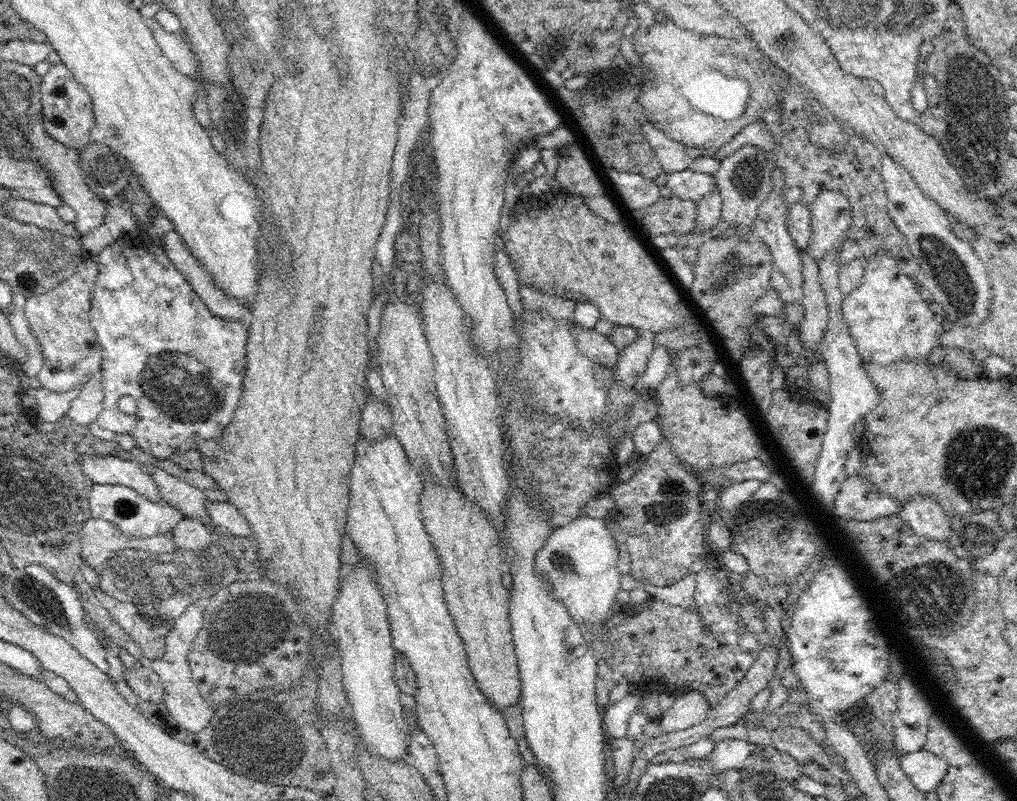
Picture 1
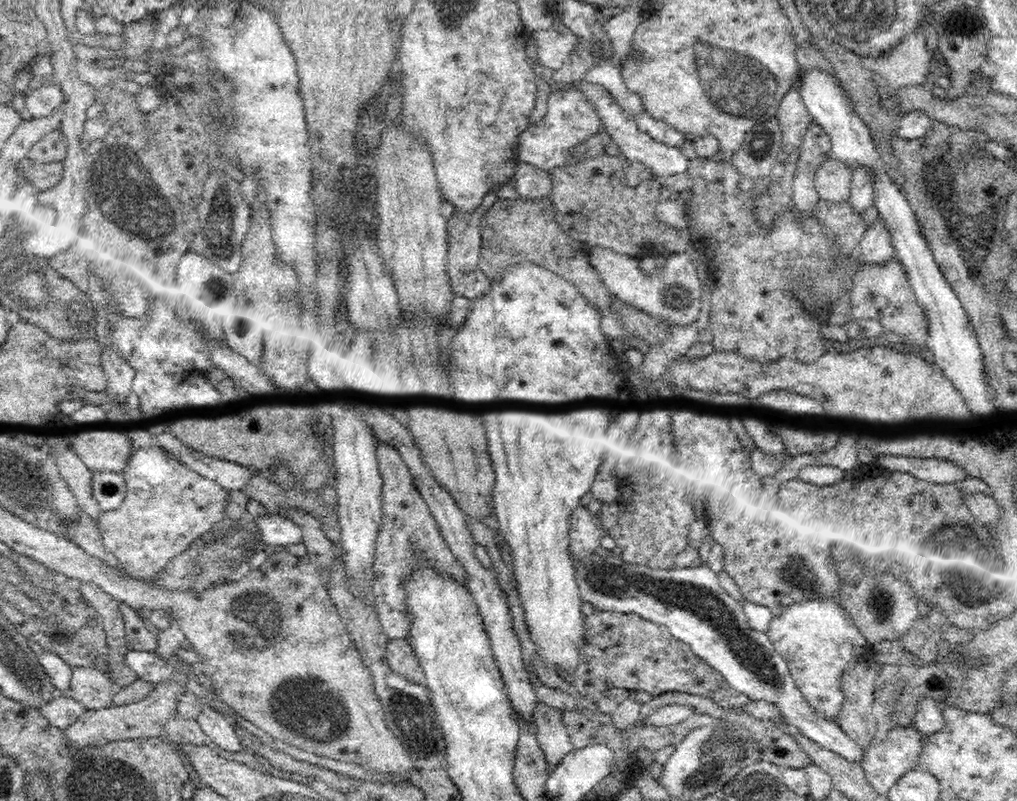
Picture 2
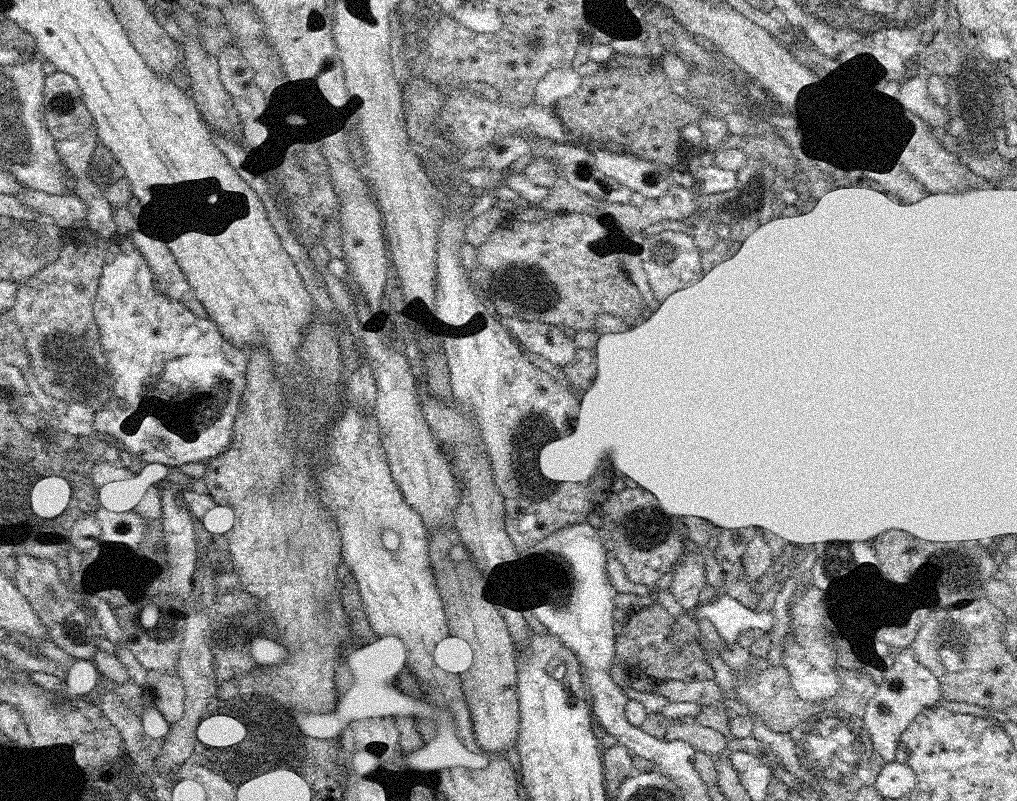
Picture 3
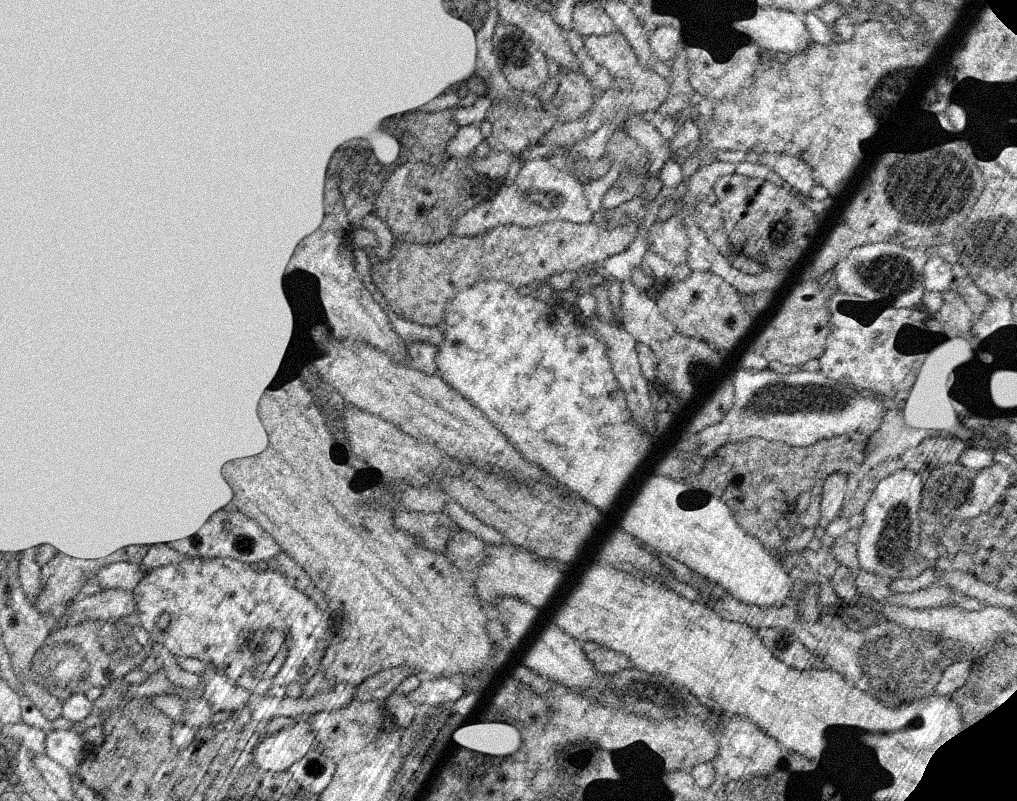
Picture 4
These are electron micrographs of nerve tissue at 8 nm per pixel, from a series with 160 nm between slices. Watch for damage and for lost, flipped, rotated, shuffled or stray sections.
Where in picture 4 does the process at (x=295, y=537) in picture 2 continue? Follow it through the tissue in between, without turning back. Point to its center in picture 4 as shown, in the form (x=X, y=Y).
(x=439, y=691)

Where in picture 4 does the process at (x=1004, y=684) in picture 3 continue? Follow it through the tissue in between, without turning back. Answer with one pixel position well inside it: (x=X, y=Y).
(x=1016, y=229)

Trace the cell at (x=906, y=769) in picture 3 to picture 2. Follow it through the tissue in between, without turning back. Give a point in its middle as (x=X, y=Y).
(x=917, y=793)

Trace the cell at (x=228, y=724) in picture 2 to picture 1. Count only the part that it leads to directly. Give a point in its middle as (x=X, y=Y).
(x=182, y=698)

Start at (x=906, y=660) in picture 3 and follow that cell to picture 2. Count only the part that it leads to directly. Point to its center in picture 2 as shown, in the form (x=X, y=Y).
(x=884, y=764)

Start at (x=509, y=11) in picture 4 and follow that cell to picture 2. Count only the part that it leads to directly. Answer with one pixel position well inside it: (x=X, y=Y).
(x=792, y=116)

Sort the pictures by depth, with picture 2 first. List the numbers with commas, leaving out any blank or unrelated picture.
2, 4, 1, 3

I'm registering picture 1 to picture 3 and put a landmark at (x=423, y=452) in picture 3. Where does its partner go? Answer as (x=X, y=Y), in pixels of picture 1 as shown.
(x=432, y=446)

